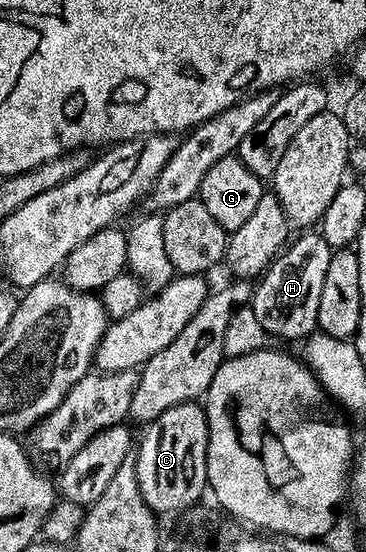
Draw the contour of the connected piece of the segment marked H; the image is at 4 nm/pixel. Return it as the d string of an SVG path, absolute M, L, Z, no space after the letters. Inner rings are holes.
M309 229L298 235L301 236L294 238L265 268L259 279L261 284L254 286L251 306L259 325L263 325L270 337L278 335L281 339L301 341L317 330L319 296L323 293L323 280L334 248L329 247L316 230Z

